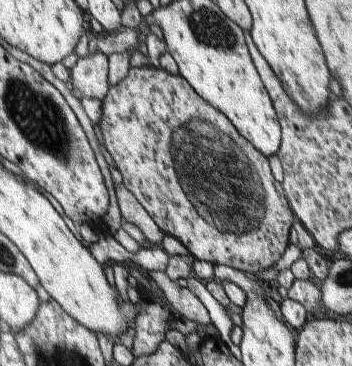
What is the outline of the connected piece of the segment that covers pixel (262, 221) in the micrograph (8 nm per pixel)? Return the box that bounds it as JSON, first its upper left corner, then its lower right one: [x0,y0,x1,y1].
[99,65,295,273]

